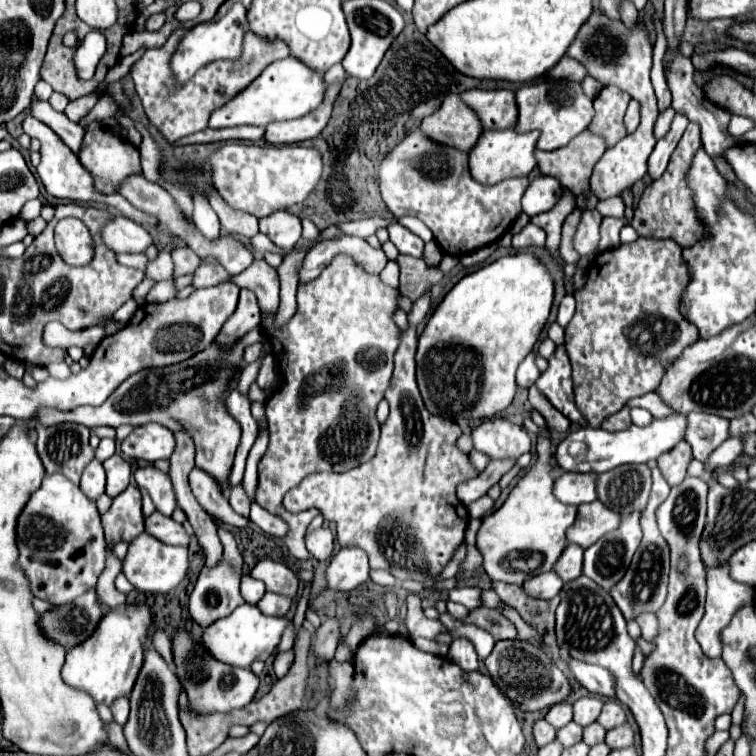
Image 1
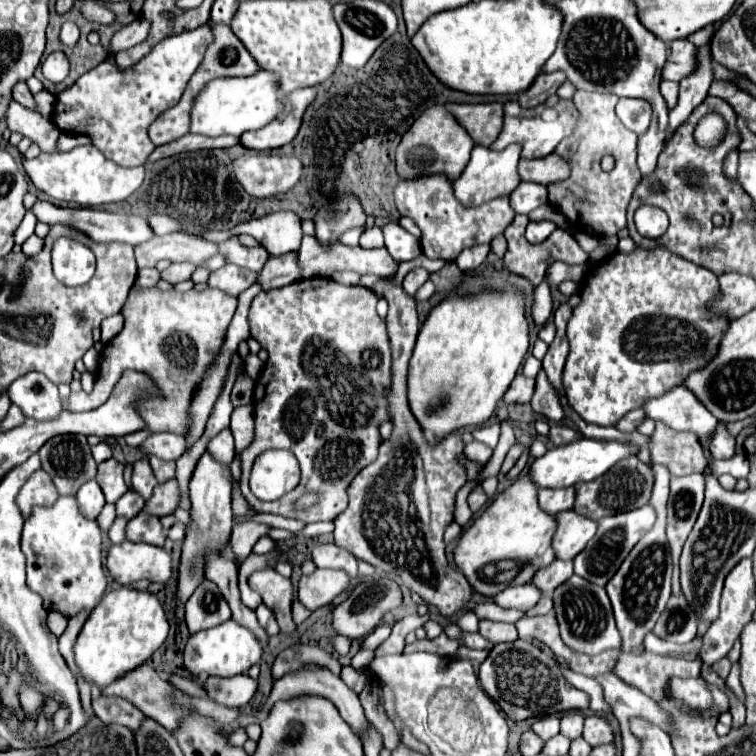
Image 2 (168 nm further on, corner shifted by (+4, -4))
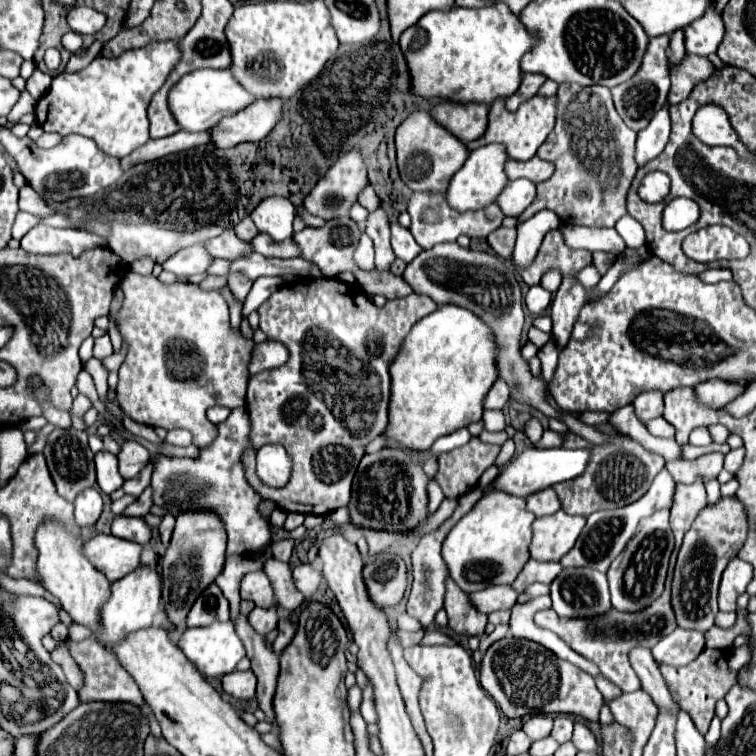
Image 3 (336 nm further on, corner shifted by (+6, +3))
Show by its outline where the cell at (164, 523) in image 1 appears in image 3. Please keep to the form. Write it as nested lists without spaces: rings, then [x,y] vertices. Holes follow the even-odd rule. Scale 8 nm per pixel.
[[[118,516],[112,522],[112,534],[124,540],[132,540],[138,542],[142,546],[146,546],[152,538],[152,530],[146,524],[144,518],[132,518],[132,516]]]

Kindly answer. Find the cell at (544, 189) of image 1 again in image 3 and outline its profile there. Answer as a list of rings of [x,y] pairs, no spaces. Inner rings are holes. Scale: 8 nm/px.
[[[520,178],[508,182],[496,202],[506,216],[520,216],[532,204],[534,198],[536,198],[536,184],[526,178]]]

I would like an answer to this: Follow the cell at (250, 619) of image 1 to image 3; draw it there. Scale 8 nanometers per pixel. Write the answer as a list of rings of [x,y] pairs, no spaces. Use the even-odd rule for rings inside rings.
[[[216,622],[202,628],[186,628],[178,640],[178,648],[186,654],[186,658],[200,670],[200,674],[216,678],[234,672],[236,664],[246,656],[244,644],[234,632],[234,624],[228,622]]]

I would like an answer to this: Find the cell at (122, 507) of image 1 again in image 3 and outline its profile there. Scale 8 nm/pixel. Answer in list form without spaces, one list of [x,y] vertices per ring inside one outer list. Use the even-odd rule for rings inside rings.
[[[150,462],[150,464],[148,464],[148,466],[146,466],[146,468],[136,476],[136,478],[126,480],[124,486],[122,486],[122,490],[124,490],[126,494],[138,498],[138,496],[144,492],[144,488],[150,486],[150,474],[152,474],[152,462]]]

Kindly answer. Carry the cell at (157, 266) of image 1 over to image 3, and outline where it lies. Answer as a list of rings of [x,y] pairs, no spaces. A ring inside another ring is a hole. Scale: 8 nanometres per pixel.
[[[194,244],[170,256],[162,264],[162,268],[168,272],[174,272],[176,276],[190,276],[190,274],[204,274],[210,262],[212,262],[212,256],[204,250],[204,246]]]

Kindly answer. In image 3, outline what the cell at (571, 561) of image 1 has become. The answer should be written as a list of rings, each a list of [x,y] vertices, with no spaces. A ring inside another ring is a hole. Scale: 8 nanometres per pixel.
[[[528,560],[524,570],[518,574],[518,578],[514,580],[514,590],[522,592],[526,586],[534,584],[534,582],[544,582],[550,584],[558,574],[562,572],[562,564],[560,562],[538,562],[538,560]]]

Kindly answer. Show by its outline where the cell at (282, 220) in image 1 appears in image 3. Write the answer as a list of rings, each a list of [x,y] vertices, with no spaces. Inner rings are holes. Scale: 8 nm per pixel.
[[[272,196],[272,198],[262,200],[254,208],[250,218],[256,224],[258,232],[270,234],[274,240],[280,242],[280,240],[286,240],[294,234],[294,230],[292,230],[294,214],[296,214],[296,208],[290,200],[280,198],[280,196]]]

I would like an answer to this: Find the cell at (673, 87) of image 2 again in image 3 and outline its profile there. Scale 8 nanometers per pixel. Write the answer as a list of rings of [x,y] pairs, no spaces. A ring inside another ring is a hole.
[[[676,30],[676,32],[672,34],[672,44],[670,44],[670,50],[668,50],[672,68],[674,68],[674,66],[680,66],[682,54],[684,54],[684,32],[682,32],[682,30]]]

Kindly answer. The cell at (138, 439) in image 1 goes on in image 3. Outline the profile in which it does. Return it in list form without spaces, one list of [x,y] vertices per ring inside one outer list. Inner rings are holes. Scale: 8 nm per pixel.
[[[170,430],[166,434],[166,442],[174,446],[190,446],[192,444],[192,434],[188,430]]]

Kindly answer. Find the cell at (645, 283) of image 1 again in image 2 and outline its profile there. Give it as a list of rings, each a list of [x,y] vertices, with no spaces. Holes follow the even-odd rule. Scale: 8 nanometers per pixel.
[[[636,249],[634,253],[612,255],[590,273],[580,295],[582,303],[574,307],[568,323],[570,355],[564,365],[562,387],[568,405],[586,423],[594,425],[616,425],[628,411],[680,387],[690,373],[706,367],[714,359],[730,325],[730,319],[710,313],[710,303],[720,295],[718,277],[662,249]]]

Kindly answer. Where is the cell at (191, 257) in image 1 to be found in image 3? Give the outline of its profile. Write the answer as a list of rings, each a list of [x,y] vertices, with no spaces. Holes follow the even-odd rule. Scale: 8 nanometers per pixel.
[[[244,218],[242,224],[238,224],[238,226],[234,228],[234,232],[236,232],[236,236],[238,236],[242,242],[250,242],[250,240],[258,234],[258,230],[256,230],[256,226],[252,224],[250,218]]]

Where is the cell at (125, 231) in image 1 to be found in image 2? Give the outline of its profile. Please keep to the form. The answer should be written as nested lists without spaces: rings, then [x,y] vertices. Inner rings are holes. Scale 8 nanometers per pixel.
[[[168,233],[164,237],[154,237],[148,243],[136,247],[136,263],[138,269],[144,269],[156,267],[156,263],[162,259],[170,259],[170,261],[190,261],[200,267],[216,253],[218,247],[214,243],[208,243],[204,239],[186,233]]]

